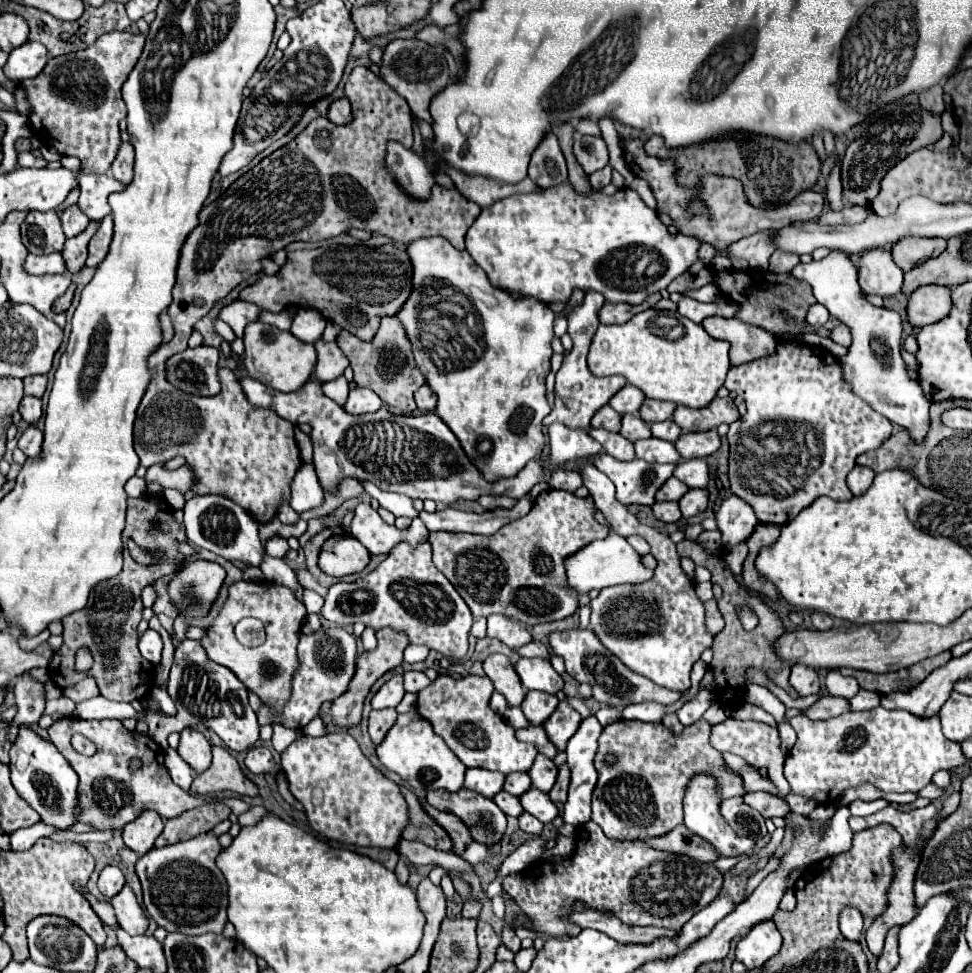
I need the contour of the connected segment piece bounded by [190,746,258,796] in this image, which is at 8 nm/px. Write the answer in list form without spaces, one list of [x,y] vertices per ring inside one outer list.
[[[212,746],[212,766],[194,776],[192,782],[192,792],[194,794],[210,794],[210,792],[220,792],[220,790],[230,790],[246,796],[258,796],[258,786],[244,776],[240,770],[236,758],[218,746]]]

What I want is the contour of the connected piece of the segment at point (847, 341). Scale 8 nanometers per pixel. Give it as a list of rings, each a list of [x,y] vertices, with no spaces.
[[[841,324],[841,325],[837,326],[836,328],[834,328],[830,332],[829,338],[833,342],[835,342],[841,346],[844,346],[846,348],[848,348],[852,343],[851,332],[850,332],[849,328],[844,324]]]

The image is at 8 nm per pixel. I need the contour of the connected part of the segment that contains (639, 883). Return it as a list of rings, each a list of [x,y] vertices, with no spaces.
[[[588,822],[578,828],[576,850],[572,858],[554,862],[554,864],[548,860],[542,860],[530,874],[536,876],[534,882],[522,882],[518,874],[506,876],[504,890],[516,900],[520,910],[526,916],[530,916],[534,930],[540,930],[548,936],[574,936],[580,932],[578,926],[568,924],[566,920],[566,916],[570,914],[568,908],[576,900],[582,900],[586,906],[592,906],[594,910],[610,910],[630,926],[662,926],[678,932],[696,912],[700,912],[718,896],[718,890],[722,886],[722,874],[716,868],[708,864],[700,864],[688,856],[676,856],[670,852],[652,850],[638,840],[632,840],[632,842],[610,840],[594,822]]]

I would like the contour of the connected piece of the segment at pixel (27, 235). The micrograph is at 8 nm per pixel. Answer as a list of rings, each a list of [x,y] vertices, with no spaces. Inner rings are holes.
[[[56,210],[28,212],[22,222],[22,242],[30,254],[52,254],[64,246],[64,232]]]

